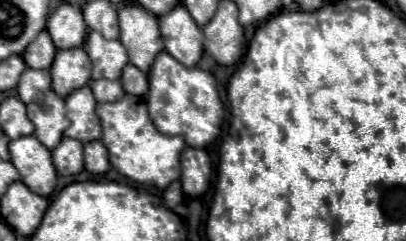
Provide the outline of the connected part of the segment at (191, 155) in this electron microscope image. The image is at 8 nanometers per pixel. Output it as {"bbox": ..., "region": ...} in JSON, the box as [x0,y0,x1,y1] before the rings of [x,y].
{"bbox":[181,148,211,198],"region":[[[185,148],[181,154],[181,168],[183,168],[181,172],[183,192],[191,198],[201,196],[207,190],[209,176],[211,176],[207,152],[197,148]]]}

